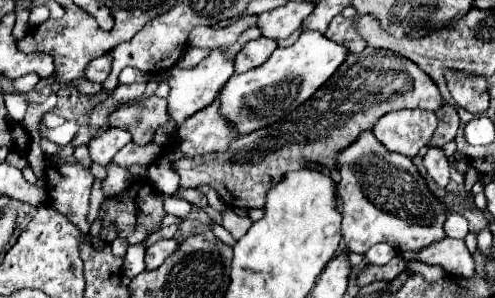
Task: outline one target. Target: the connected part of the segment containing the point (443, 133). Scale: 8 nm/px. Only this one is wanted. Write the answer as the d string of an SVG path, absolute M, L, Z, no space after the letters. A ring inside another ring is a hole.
M445 103L443 113L445 115L437 115L439 125L437 125L429 145L445 145L445 143L453 141L455 135L457 135L457 129L459 129L459 115L457 115L457 111Z

